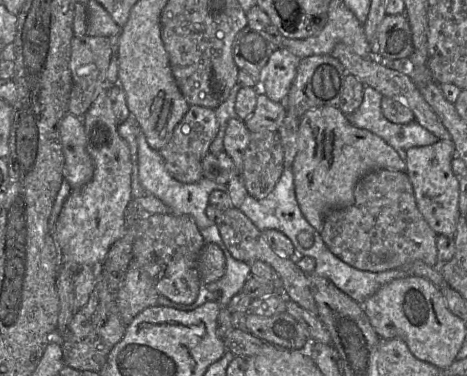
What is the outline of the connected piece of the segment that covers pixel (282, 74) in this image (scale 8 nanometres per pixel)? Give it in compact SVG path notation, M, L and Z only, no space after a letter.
M276 48L260 73L258 89L271 101L285 103L301 58L286 48Z

